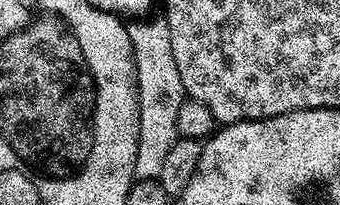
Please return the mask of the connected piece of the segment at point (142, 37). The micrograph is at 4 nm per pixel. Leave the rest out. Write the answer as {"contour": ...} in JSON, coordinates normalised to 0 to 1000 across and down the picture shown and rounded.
{"contour":[[[391,98],[376,112],[409,488],[409,683],[397,741],[397,854],[406,873],[459,878],[479,824],[479,780],[491,741],[503,741],[503,702],[515,702],[526,668],[526,507],[544,498],[550,463],[538,429],[538,390],[526,390],[515,268],[503,259],[503,156],[491,117],[479,98],[421,102],[432,98]]]}

